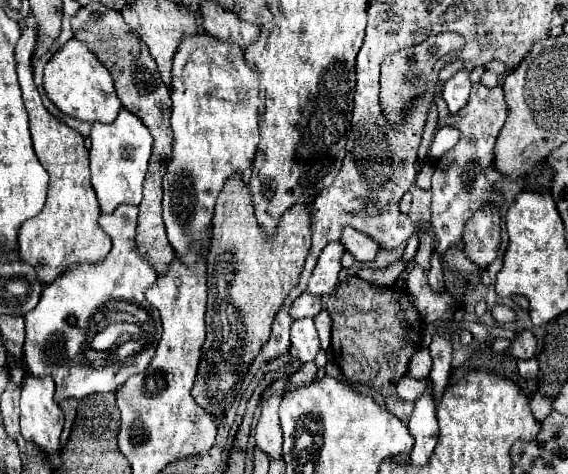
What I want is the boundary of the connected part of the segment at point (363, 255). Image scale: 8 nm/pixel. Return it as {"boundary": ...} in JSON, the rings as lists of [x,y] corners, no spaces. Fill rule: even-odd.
{"boundary":[[[351,228],[341,232],[341,244],[345,246],[347,252],[353,254],[353,258],[357,262],[369,262],[369,260],[373,260],[375,254],[377,254],[377,250],[379,250],[379,244],[373,242],[367,234],[351,230]]]}

